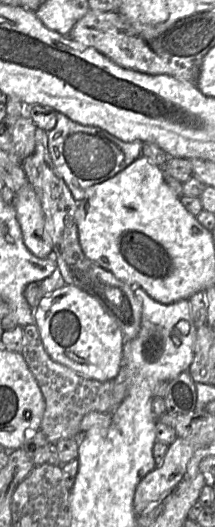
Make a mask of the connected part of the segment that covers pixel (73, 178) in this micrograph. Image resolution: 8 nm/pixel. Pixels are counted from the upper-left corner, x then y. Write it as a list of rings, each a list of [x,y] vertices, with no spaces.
[[[59,112],[55,127],[48,132],[52,164],[77,201],[83,199],[88,188],[112,178],[138,159],[143,144],[140,140],[122,141],[101,128],[79,124]]]

